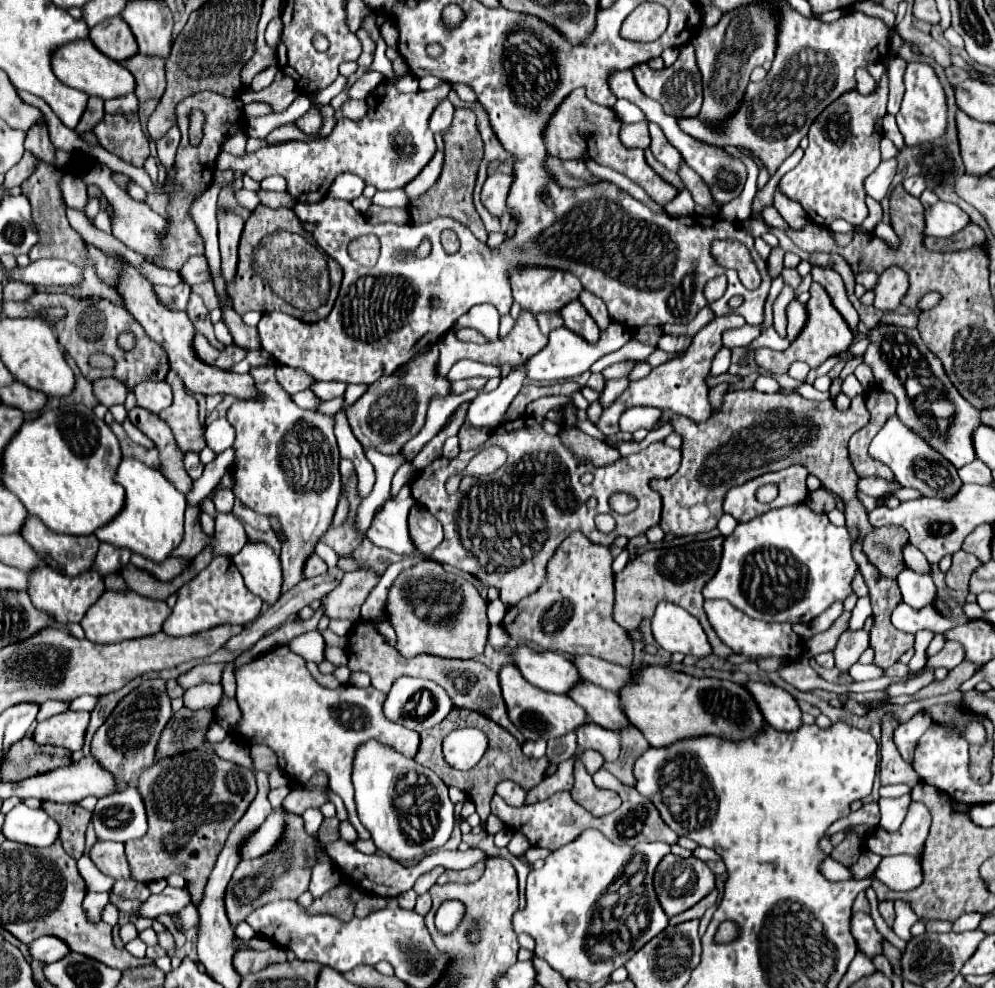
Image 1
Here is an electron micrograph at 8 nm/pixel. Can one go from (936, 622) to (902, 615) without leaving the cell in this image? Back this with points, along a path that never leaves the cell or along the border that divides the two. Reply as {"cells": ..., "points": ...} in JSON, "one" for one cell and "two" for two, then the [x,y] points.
{"cells":"one","points":[[919,618]]}

